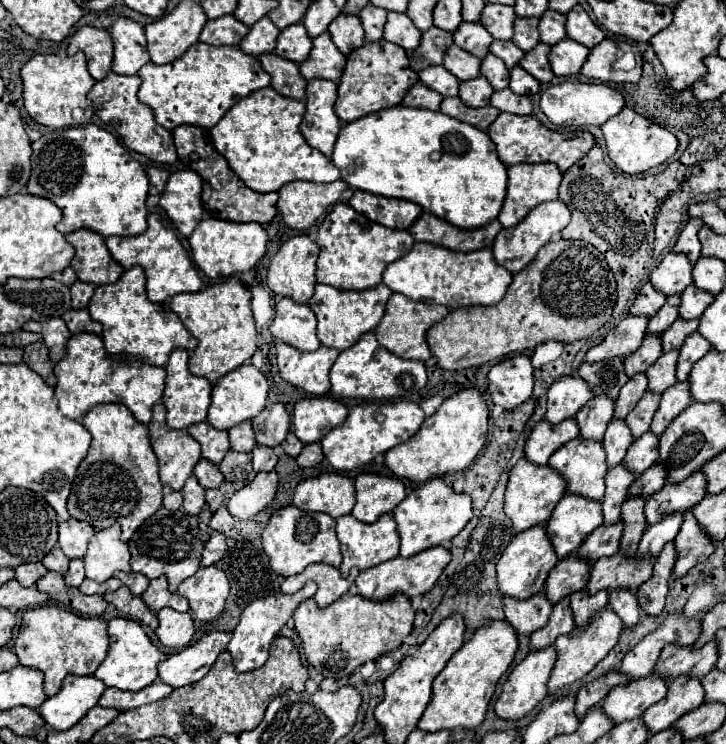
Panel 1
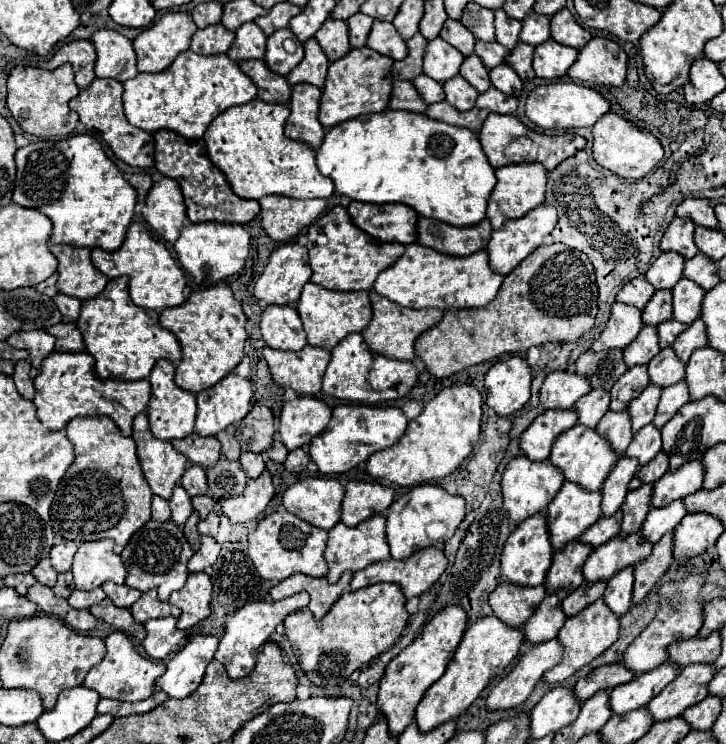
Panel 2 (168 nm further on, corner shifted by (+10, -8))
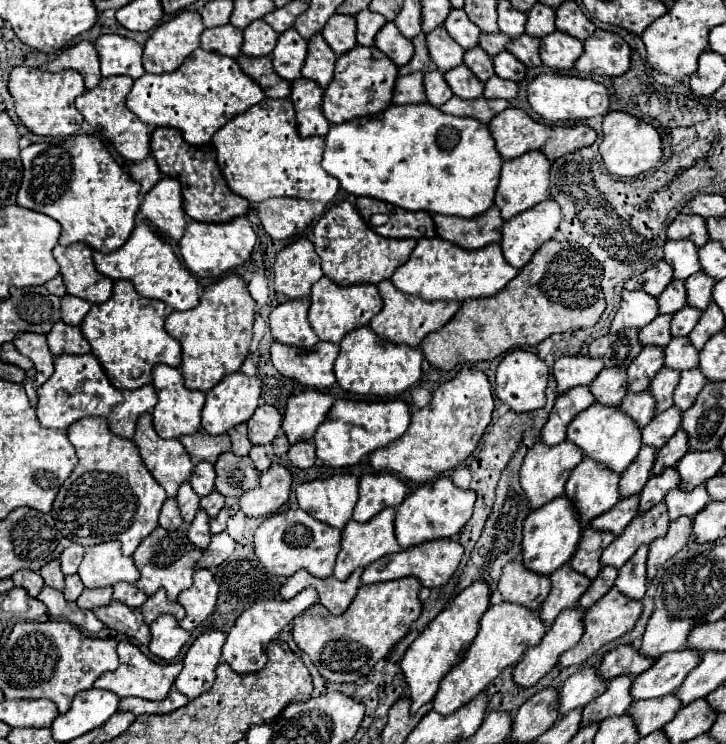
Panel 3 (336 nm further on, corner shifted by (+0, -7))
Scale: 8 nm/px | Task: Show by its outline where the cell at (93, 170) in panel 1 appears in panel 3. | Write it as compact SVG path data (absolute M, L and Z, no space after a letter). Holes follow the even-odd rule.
M74 135L56 143L32 143L20 153L24 165L24 179L18 191L18 205L44 213L62 225L58 243L86 243L94 251L112 253L120 249L134 229L134 217L140 207L140 185L120 169L120 165L110 157L104 143L94 135Z

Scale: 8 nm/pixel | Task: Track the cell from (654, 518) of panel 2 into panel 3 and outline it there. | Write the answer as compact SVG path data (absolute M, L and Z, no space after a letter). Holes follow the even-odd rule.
M698 485L692 491L684 491L684 489L676 487L666 495L664 501L668 505L668 515L672 521L672 519L678 519L682 515L694 517L696 513L700 513L710 503L710 495L708 495L704 485Z

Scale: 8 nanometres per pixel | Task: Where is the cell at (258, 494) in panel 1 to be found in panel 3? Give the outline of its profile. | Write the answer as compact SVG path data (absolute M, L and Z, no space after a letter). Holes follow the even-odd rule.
M272 463L270 469L260 475L260 485L240 497L240 509L248 517L268 517L288 501L290 487L292 473L286 467Z

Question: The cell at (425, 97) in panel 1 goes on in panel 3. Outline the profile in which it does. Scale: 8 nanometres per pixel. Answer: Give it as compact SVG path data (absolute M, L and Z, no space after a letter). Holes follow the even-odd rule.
M420 71L396 79L392 103L404 105L404 103L424 103L424 101L426 101L426 93L422 87L422 73Z

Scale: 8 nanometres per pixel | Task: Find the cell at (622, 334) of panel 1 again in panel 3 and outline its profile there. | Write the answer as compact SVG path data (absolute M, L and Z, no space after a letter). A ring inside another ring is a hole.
M622 291L622 305L612 319L610 331L626 329L626 327L636 327L640 329L642 325L648 325L656 315L658 315L658 303L656 297L644 293L644 291Z

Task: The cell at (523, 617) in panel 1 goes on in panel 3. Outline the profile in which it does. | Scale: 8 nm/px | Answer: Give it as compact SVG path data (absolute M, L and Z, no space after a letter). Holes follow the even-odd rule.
M512 559L502 569L498 591L502 593L504 601L518 603L536 611L550 593L550 579L546 575L528 571L518 559Z

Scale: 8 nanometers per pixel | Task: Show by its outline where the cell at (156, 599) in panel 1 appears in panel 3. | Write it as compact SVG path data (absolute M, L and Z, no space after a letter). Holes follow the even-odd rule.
M160 589L160 591L154 593L154 595L150 595L150 597L146 599L146 603L140 607L140 611L142 611L144 621L146 621L148 625L150 625L158 615L162 615L162 613L174 615L178 621L182 621L184 615L186 615L184 607L180 607L178 601L168 601L164 589Z

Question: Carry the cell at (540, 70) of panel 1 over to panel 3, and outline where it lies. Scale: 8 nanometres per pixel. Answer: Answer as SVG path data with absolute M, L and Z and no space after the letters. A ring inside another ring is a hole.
M520 35L516 39L512 39L506 49L516 57L520 59L526 67L540 67L542 61L540 61L540 53L538 53L538 47L540 47L540 39L538 37L532 37L532 35Z

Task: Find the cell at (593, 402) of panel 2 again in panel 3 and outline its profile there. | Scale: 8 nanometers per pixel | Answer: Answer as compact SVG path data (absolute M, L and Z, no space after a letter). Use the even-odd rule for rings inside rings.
M604 367L596 381L592 381L590 391L598 403L604 405L620 405L626 395L628 375L622 367Z

